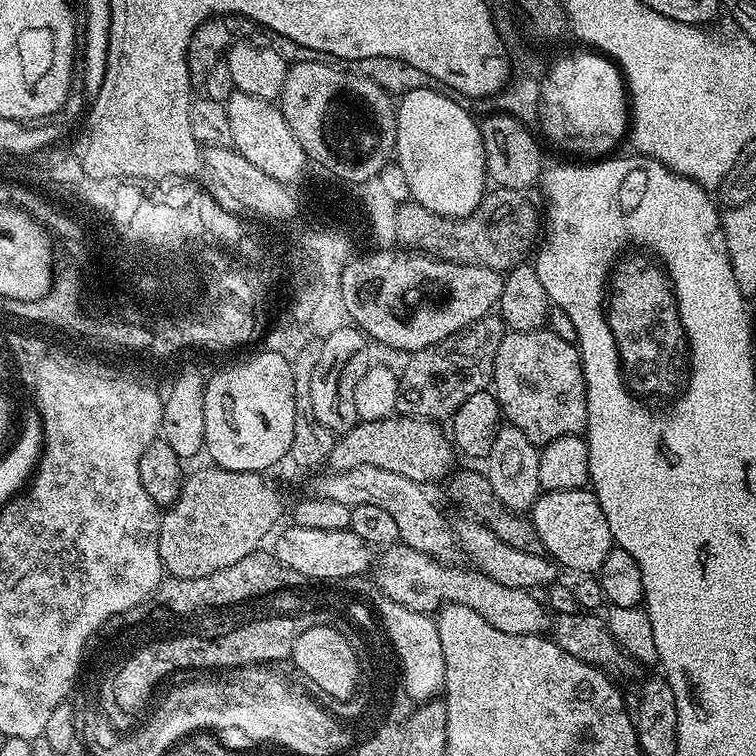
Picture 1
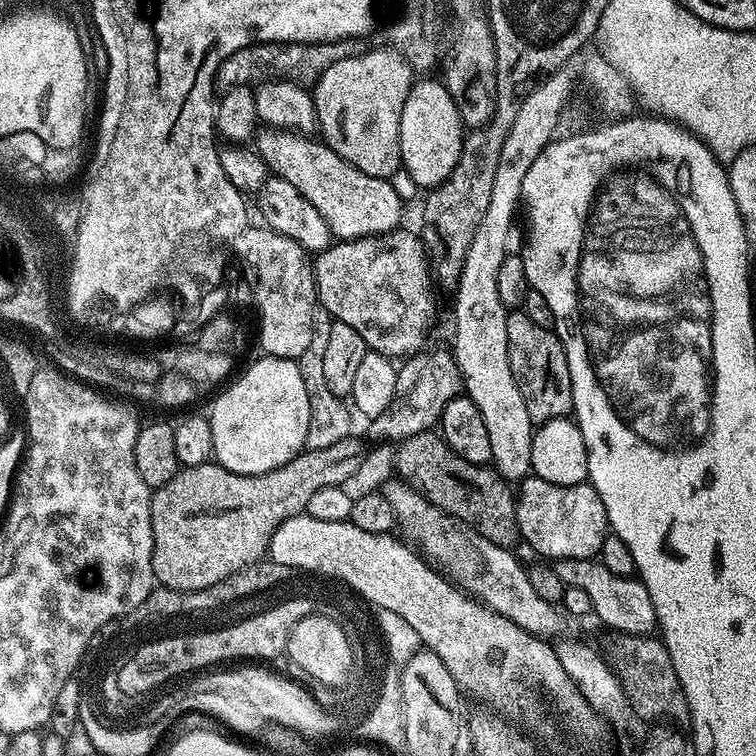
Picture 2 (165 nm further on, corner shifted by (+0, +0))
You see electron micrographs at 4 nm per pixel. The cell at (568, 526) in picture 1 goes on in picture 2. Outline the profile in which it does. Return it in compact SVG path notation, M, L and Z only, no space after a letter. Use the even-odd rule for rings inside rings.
M529 474L518 484L516 517L521 541L525 545L528 543L540 555L537 557L547 558L552 562L570 558L591 560L599 557L600 547L609 531L606 506L602 506L598 490L594 490L588 482L558 486L554 482L546 482Z

